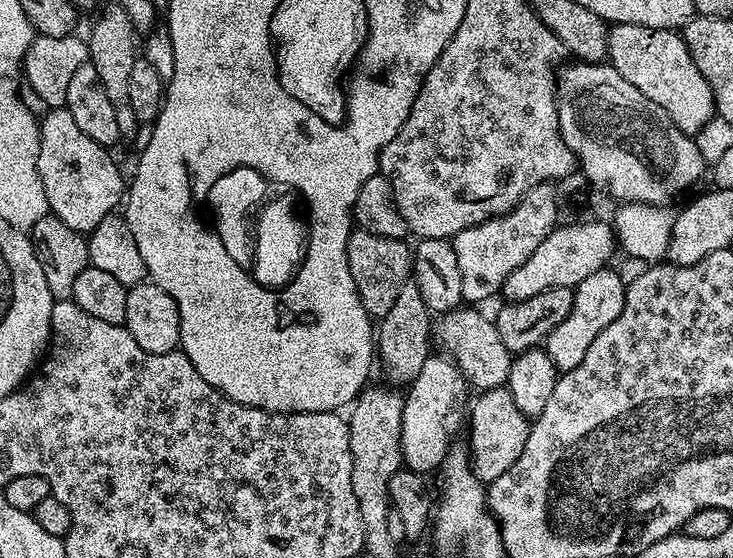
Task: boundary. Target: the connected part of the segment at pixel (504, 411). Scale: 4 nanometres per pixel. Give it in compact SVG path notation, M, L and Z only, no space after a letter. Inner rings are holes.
M507 387L486 389L476 397L470 404L472 433L469 434L468 440L466 439L466 444L472 457L472 473L481 482L491 482L502 478L502 474L506 474L510 466L518 462L526 446L530 420L522 414L522 410L518 410Z

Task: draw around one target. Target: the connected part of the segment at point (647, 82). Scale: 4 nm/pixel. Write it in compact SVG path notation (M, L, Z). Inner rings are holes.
M614 24L608 30L607 59L613 68L638 86L650 102L658 102L682 131L697 134L717 115L712 87L702 78L683 35L670 28L647 28L641 24Z

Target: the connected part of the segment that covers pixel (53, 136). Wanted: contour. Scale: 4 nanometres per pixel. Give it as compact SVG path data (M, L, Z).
M67 107L51 109L40 120L38 174L42 178L42 190L46 190L49 213L62 218L70 230L90 234L102 218L113 215L121 207L126 196L126 176L112 161L112 154L80 129Z

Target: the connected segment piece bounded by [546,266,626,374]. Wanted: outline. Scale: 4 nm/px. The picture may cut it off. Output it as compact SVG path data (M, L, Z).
M605 266L590 274L590 278L582 278L582 282L576 285L574 289L574 306L570 306L570 314L554 326L554 330L548 336L546 341L546 351L548 357L554 362L557 373L563 374L574 370L578 362L586 355L586 350L622 314L624 305L624 293L626 291L626 280L623 280L618 273L612 269L612 266Z

